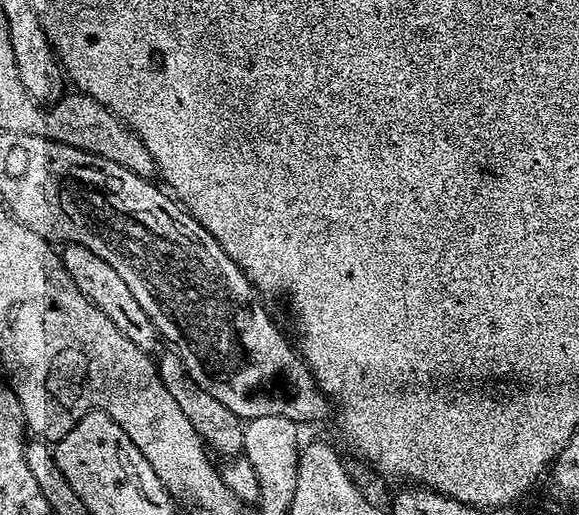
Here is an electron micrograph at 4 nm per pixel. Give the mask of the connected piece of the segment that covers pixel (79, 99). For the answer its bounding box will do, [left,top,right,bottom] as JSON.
[35,94,155,178]

